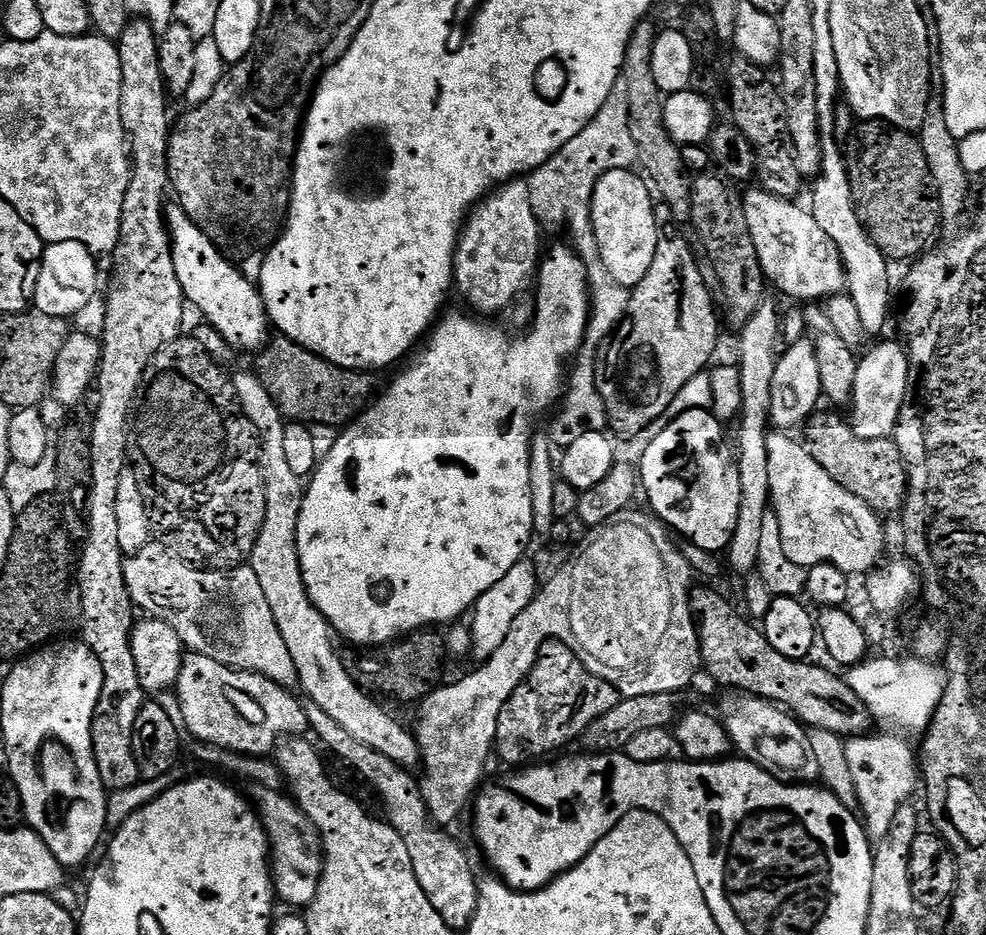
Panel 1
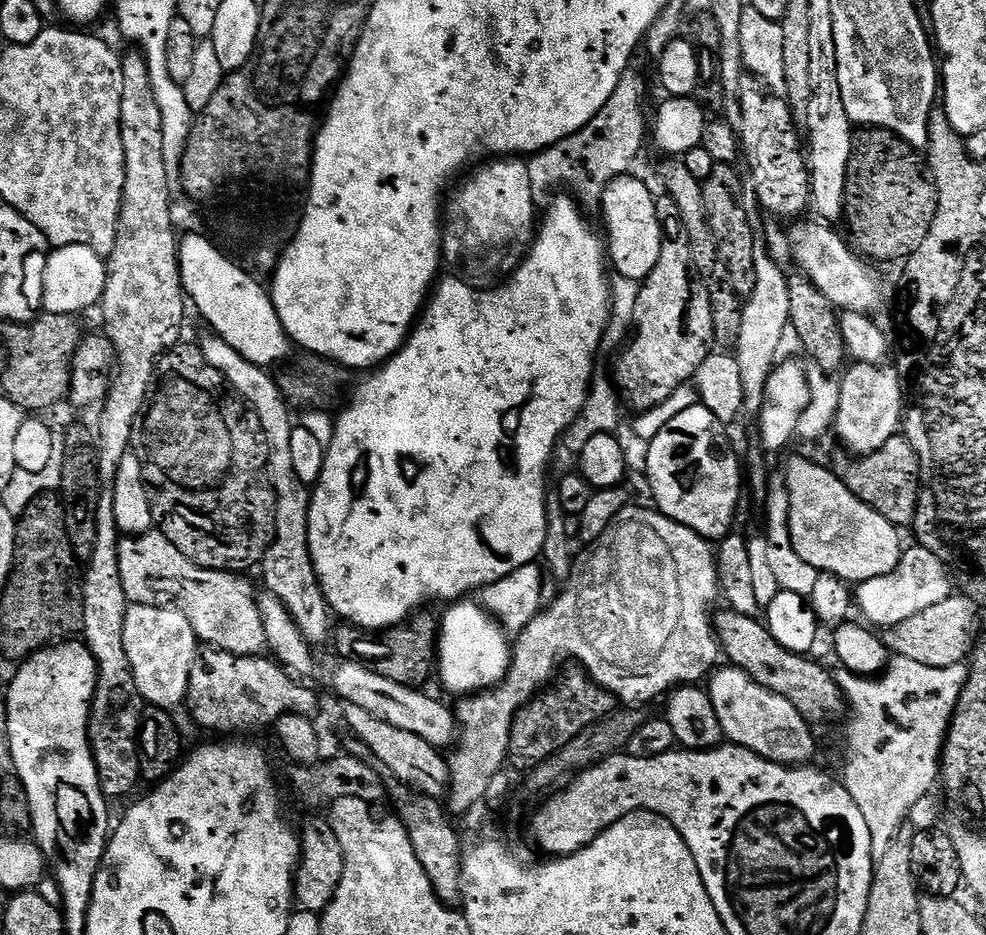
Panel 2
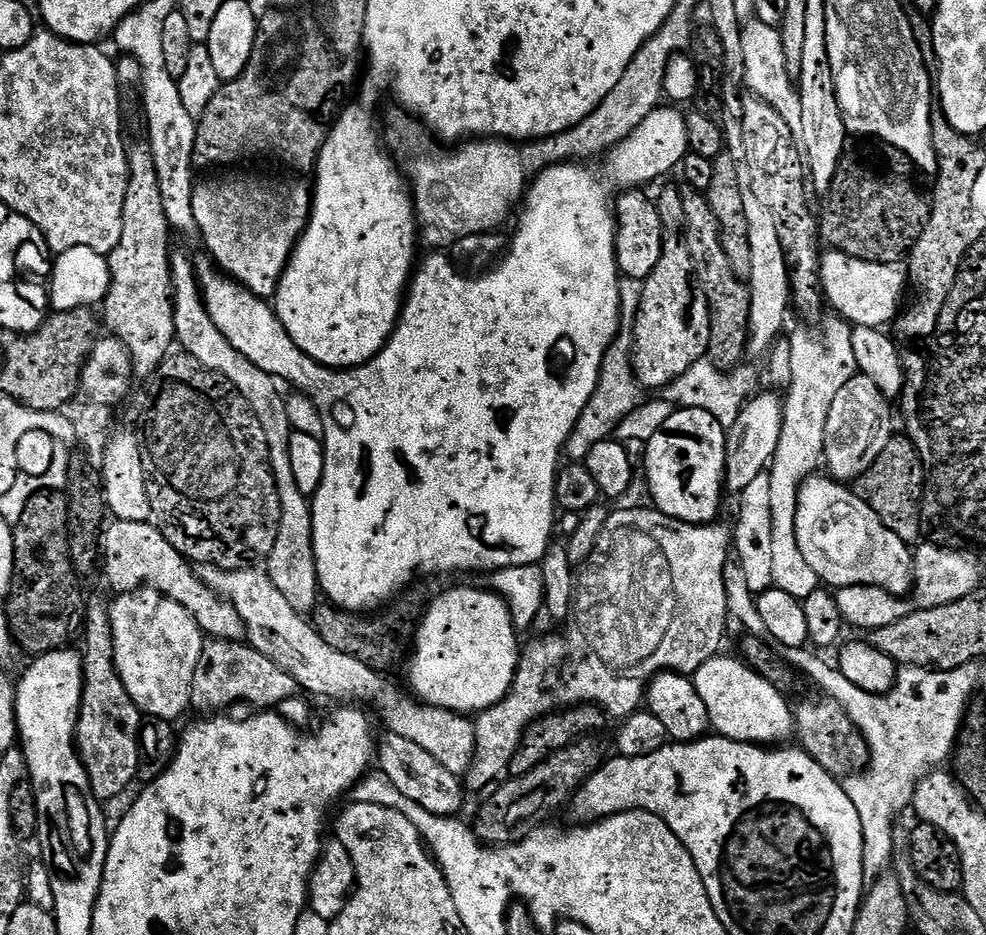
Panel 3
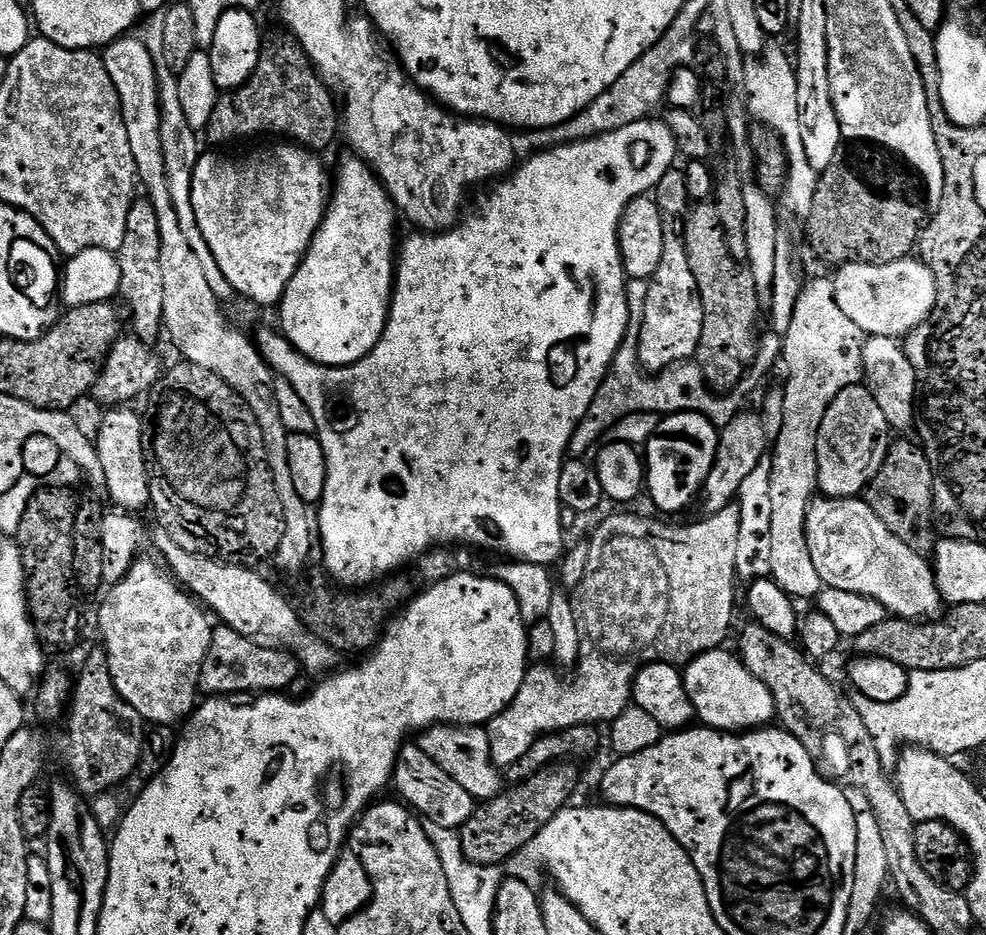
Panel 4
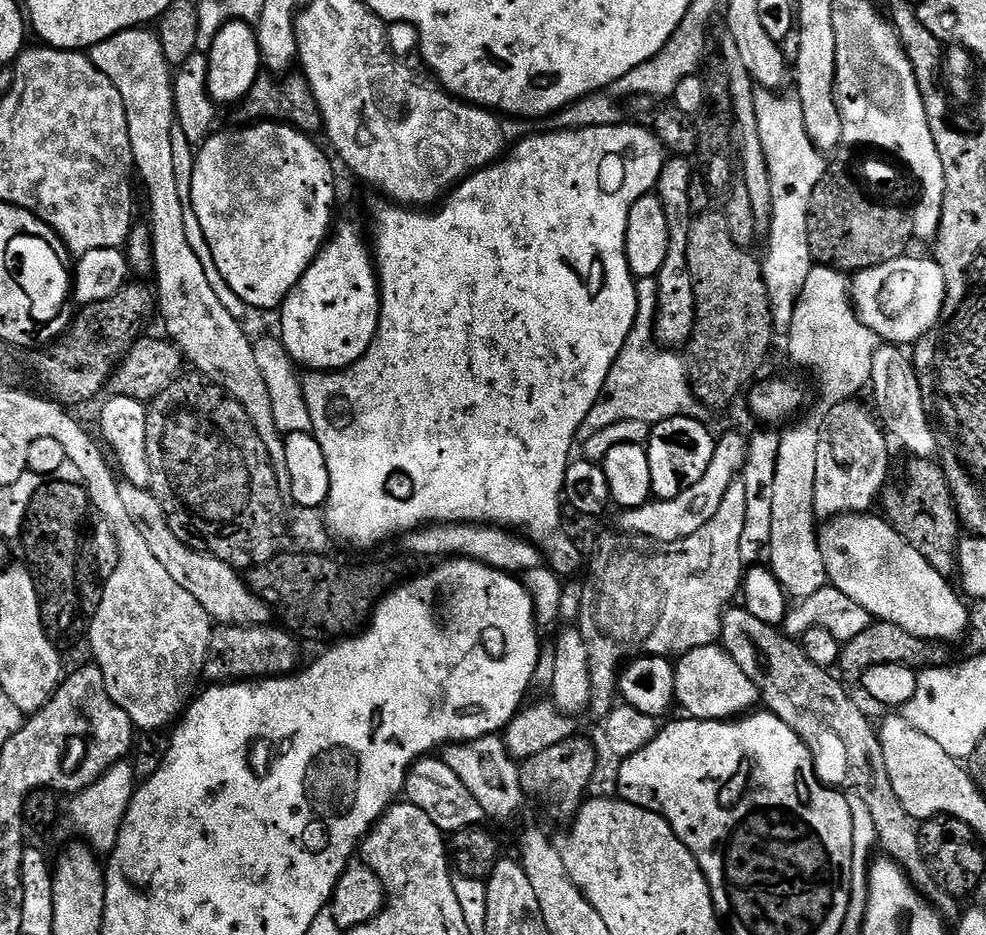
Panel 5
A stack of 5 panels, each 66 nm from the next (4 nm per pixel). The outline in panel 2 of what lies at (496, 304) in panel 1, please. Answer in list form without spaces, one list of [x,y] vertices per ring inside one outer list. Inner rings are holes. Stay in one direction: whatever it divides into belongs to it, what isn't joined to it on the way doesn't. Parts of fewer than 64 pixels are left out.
[[[492,158],[485,168],[480,168],[469,180],[464,180],[456,188],[452,201],[446,204],[446,223],[442,228],[442,252],[445,257],[453,256],[456,264],[464,268],[463,275],[477,276],[481,285],[492,286],[515,272],[521,260],[528,255],[532,241],[538,231],[538,204],[534,190],[530,186],[530,170],[520,158]]]

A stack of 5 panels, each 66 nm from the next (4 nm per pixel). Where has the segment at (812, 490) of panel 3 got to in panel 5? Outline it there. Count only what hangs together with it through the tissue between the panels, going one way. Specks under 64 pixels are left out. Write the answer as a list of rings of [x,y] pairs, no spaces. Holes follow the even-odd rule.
[[[849,514],[838,516],[827,521],[828,524],[819,529],[820,549],[826,566],[828,583],[831,587],[842,590],[846,598],[854,598],[862,610],[869,612],[876,620],[885,620],[894,626],[902,626],[906,634],[917,636],[920,640],[929,642],[945,642],[956,640],[967,633],[970,628],[970,612],[962,599],[961,593],[955,587],[951,588],[949,577],[943,576],[910,542],[906,542],[888,523],[883,515]]]

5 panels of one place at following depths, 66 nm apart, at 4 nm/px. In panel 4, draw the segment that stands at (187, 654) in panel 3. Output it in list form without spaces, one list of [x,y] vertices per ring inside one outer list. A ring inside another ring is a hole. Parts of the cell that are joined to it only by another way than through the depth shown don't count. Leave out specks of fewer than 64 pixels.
[[[137,559],[128,574],[121,578],[117,584],[113,584],[107,589],[108,597],[105,598],[104,605],[100,608],[100,636],[104,639],[102,651],[108,655],[110,678],[114,678],[114,686],[121,698],[130,706],[134,706],[134,710],[138,710],[140,717],[149,725],[167,724],[176,726],[181,722],[187,721],[197,707],[198,699],[196,700],[196,696],[198,697],[200,686],[200,671],[202,670],[202,662],[206,658],[206,650],[210,650],[213,625],[211,623],[208,624],[208,620],[210,621],[209,613],[159,563],[157,563],[158,565],[151,564],[150,561],[144,559]]]

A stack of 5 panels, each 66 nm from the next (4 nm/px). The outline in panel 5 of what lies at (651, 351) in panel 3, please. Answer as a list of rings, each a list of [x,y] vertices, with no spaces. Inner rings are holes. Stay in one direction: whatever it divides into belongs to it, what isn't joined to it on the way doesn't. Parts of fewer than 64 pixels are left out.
[[[669,155],[662,166],[654,192],[666,210],[666,224],[670,226],[670,246],[666,252],[666,262],[655,276],[658,282],[658,310],[656,311],[656,338],[664,346],[684,346],[692,339],[696,325],[696,299],[694,298],[694,278],[690,278],[690,262],[686,258],[690,226],[694,215],[690,208],[690,182],[694,175],[693,161],[687,156]]]

